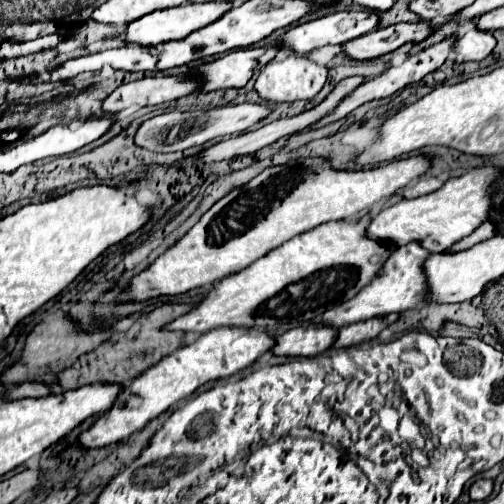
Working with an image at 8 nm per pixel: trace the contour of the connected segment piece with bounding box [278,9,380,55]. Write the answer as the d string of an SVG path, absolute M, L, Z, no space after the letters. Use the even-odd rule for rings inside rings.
M336 11L304 25L292 27L278 43L298 55L304 55L316 47L330 43L342 45L360 35L366 35L378 27L378 21L380 17L374 11Z

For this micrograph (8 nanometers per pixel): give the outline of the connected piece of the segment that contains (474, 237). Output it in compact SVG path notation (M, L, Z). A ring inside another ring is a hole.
M484 222L481 224L478 229L476 229L472 234L470 234L468 237L465 237L464 239L460 240L458 243L455 243L448 252L450 253L456 253L462 250L466 250L473 245L484 241L486 239L489 239L490 237L493 237L496 235L495 227L490 222Z

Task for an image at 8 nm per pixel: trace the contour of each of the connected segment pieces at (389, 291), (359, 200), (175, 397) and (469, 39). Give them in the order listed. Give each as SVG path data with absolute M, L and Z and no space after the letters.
M408 243L404 247L398 247L386 259L386 263L384 263L384 275L376 277L354 299L344 301L342 305L338 305L334 309L328 309L322 315L322 323L326 327L340 329L340 327L356 323L356 321L364 321L364 319L372 319L372 317L380 317L380 315L388 315L388 313L400 313L400 311L424 305L424 275L422 275L424 271L420 271L420 263L428 255L430 253L424 251L420 247L420 243Z
M422 155L396 159L366 171L334 171L326 159L312 159L312 157L290 161L286 165L268 167L258 177L254 177L248 185L230 191L226 197L214 203L212 209L204 213L202 219L184 237L180 237L170 249L166 249L148 269L144 269L142 273L130 279L124 293L116 297L116 303L142 303L160 295L180 295L204 285L212 285L228 275L234 275L246 269L256 259L264 257L268 251L280 247L284 241L300 233L306 233L328 221L342 221L354 213L368 211L374 203L398 193L408 183L420 179L426 171L428 171L428 159Z
M236 327L232 329L212 329L204 335L200 335L192 345L180 347L178 351L162 357L156 365L148 367L142 375L134 377L130 385L124 385L114 399L112 409L98 415L94 425L80 433L78 443L84 449L98 449L112 443L118 443L122 439L128 439L132 433L140 431L150 419L164 413L174 403L190 397L198 387L202 387L208 381L216 381L222 377L230 377L244 367L252 365L262 353L266 353L274 343L274 337L270 333L262 331L240 331Z
M470 29L462 33L456 41L454 53L456 53L456 63L466 63L466 61L482 61L486 59L492 49L496 47L496 39L490 31L482 33L476 29Z

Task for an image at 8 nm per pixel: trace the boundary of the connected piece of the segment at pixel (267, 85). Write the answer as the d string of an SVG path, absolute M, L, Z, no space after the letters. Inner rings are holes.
M292 55L284 61L268 63L260 71L254 89L262 99L274 103L312 99L324 87L326 75L326 67L306 57Z

